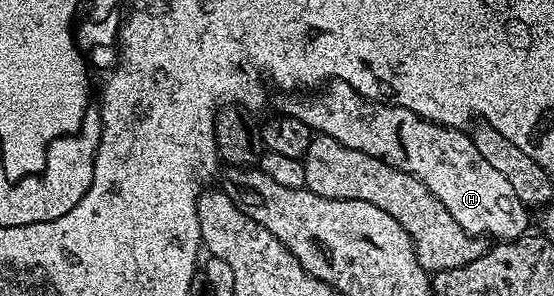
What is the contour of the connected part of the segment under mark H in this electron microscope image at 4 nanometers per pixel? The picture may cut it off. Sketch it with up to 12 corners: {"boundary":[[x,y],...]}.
{"boundary":[[338,79],[284,114],[423,181],[493,241],[530,208],[464,130]]}

